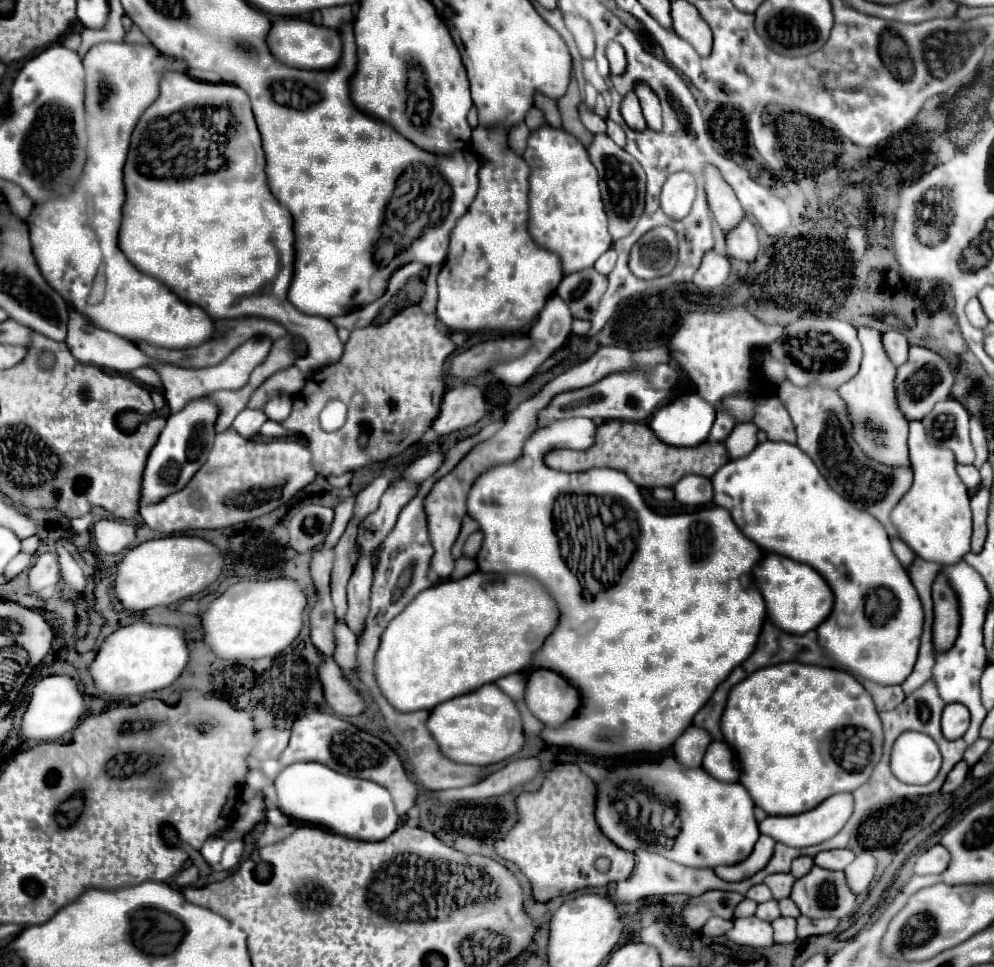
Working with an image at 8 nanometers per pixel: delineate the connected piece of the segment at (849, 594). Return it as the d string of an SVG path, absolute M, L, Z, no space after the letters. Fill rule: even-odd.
M760 443L750 455L728 461L722 469L718 469L718 473L712 477L712 485L714 505L728 509L738 529L742 529L746 537L758 543L760 549L806 563L830 583L836 597L834 611L818 629L818 641L822 641L826 653L830 653L838 665L862 675L864 679L880 685L900 685L912 673L918 659L924 609L906 569L890 549L890 539L886 529L882 529L882 523L874 521L870 513L854 509L850 501L838 497L838 493L826 485L826 479L818 473L818 469L814 469L810 457L806 457L806 453L790 443ZM876 587L884 587L896 597L896 611L882 625L874 625L864 613L866 595Z

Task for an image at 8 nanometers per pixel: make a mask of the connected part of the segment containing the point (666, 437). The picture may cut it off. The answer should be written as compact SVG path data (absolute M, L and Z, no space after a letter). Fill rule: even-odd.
M694 391L660 407L648 425L654 435L670 447L694 447L708 439L712 423L714 407Z

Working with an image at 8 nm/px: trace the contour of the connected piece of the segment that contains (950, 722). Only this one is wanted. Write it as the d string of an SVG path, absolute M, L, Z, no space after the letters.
M952 703L946 705L942 713L942 733L946 739L960 739L970 725L970 713L964 705Z

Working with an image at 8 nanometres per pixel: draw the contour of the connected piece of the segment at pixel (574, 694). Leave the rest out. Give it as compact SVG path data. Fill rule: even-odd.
M536 669L528 679L526 705L544 725L558 729L574 717L580 707L580 693L558 673Z

